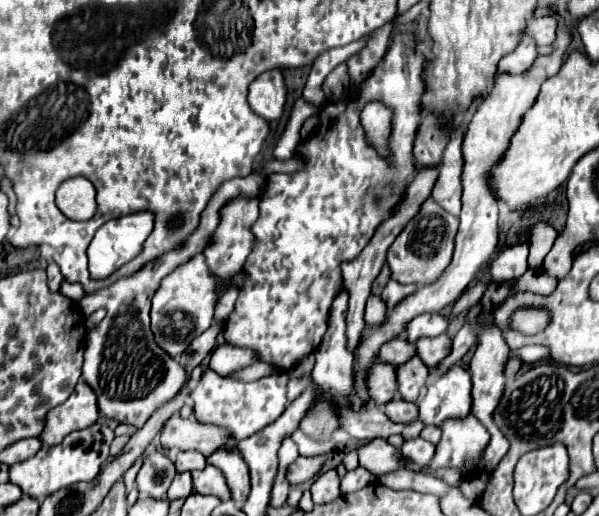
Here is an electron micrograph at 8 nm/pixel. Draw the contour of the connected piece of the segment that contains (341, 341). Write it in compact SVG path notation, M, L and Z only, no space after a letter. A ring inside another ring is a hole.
M343 289L331 307L329 331L321 341L321 347L315 351L315 369L311 373L315 383L337 391L337 395L351 395L353 389L353 355L347 345L347 325L345 315L349 307L349 293Z

